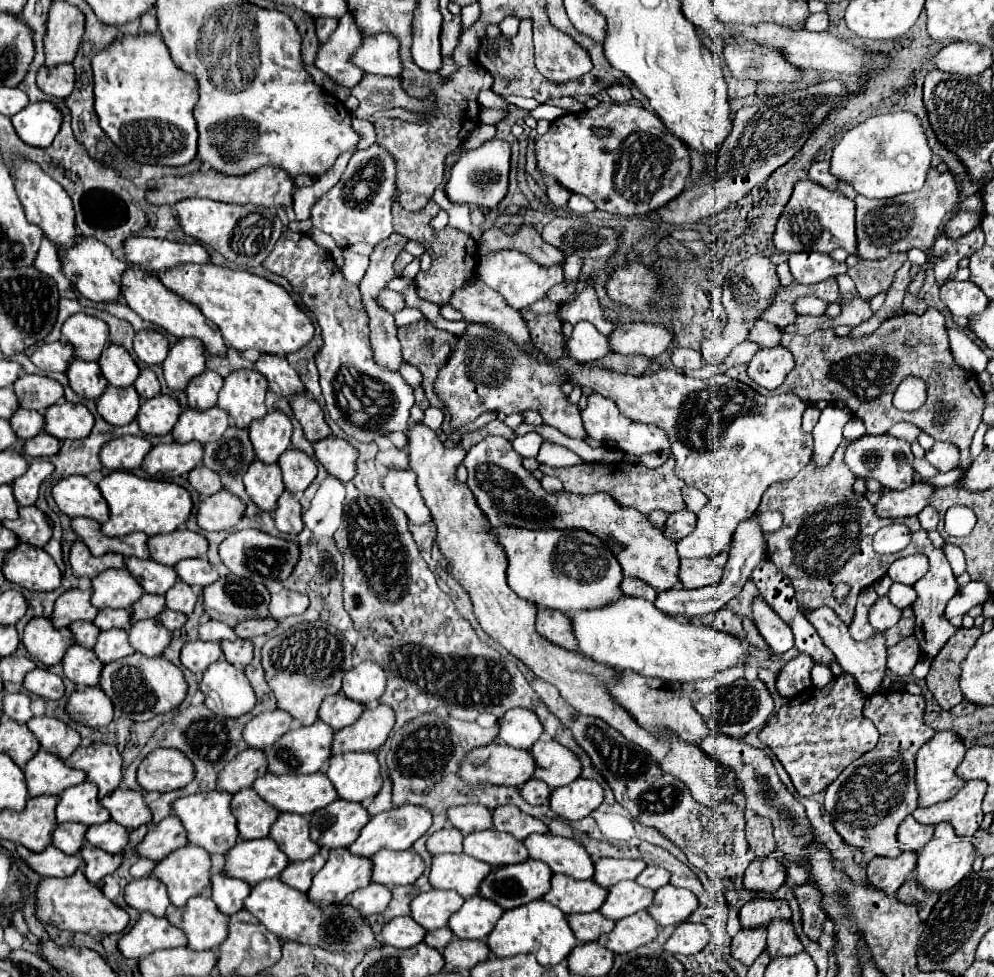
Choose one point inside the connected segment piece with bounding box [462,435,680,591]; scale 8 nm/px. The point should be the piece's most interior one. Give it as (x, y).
(506, 492)

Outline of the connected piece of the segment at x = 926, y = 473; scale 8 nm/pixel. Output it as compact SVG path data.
M916 459L916 461L914 461L914 471L916 471L920 477L924 477L924 479L930 479L930 477L938 475L938 471L936 471L926 459Z

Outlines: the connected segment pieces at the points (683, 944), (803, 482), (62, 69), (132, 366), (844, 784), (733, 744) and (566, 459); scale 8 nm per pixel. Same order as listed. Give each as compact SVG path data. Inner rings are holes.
M684 921L674 929L674 933L666 941L664 949L674 955L678 955L678 953L694 955L694 953L702 951L708 945L708 941L710 941L710 931L706 929L704 923Z
M842 451L834 453L822 471L806 465L794 479L768 487L762 499L762 511L778 511L784 517L782 529L766 535L766 545L770 561L790 577L798 607L828 605L844 623L850 623L858 593L886 575L894 559L892 555L878 555L872 549L874 533L892 521L878 517L874 505L864 495L854 493L856 477L846 467L842 455ZM838 583L850 585L844 603L832 597Z
M64 63L64 65L56 65L56 67L40 67L38 87L48 95L68 97L76 87L74 65Z
M110 343L102 351L98 363L100 363L102 375L114 387L134 385L134 381L140 373L140 369L138 369L136 361L132 359L132 355L122 345L114 345L114 343Z
M884 691L866 697L864 717L880 731L878 745L850 763L846 771L826 787L826 813L848 845L884 857L902 853L900 843L896 843L896 831L918 807L916 753L936 733L924 723L924 711L926 699L922 695L910 695L908 691Z
M728 735L716 737L716 755L714 755L714 737L706 737L702 741L702 751L710 757L716 757L718 763L732 769L736 773L736 779L742 783L742 791L746 795L746 809L754 815L766 815L774 825L774 839L776 847L786 855L788 861L804 863L804 855L808 855L808 843L814 843L814 827L810 825L804 805L790 795L786 785L780 781L772 759L762 751L756 749L742 739L736 741Z
M544 441L544 443L542 443L536 461L538 461L538 463L546 463L546 465L554 465L554 467L584 463L584 459L582 459L580 455L576 455L574 451L562 447L562 445L558 445L558 443L550 443L550 441Z

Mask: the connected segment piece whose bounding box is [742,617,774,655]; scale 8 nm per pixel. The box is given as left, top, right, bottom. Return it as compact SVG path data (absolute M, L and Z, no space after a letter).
M745 617L742 620L744 630L746 632L746 641L750 643L751 646L758 649L768 649L771 655L774 655L771 649L767 646L766 642L758 632L757 628L752 624L749 618Z

